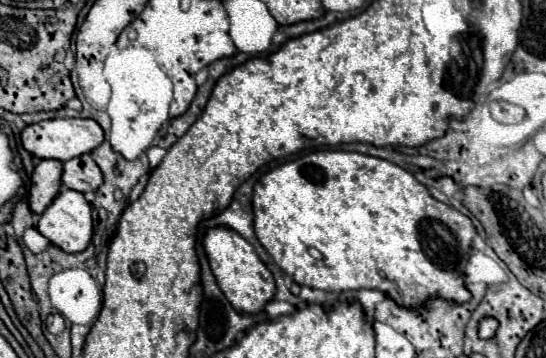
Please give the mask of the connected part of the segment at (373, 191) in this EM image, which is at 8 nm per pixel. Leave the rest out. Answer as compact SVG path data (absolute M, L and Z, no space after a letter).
M336 149L306 153L294 161L288 161L284 165L270 169L256 181L252 209L254 209L254 231L256 231L258 241L272 255L276 265L286 275L290 275L298 285L324 289L324 291L332 291L332 293L356 291L356 289L380 289L388 297L392 297L398 305L404 305L404 307L420 307L428 297L444 297L444 299L452 299L456 303L464 303L470 299L470 293L464 287L462 275L464 275L464 267L466 267L464 263L468 261L468 249L470 249L472 237L476 233L472 221L466 215L462 215L460 211L456 211L454 207L436 201L428 193L428 189L422 183L418 183L408 171L404 171L402 167L398 167L386 159L378 159L372 155L362 155L362 153L353 151L336 151Z

